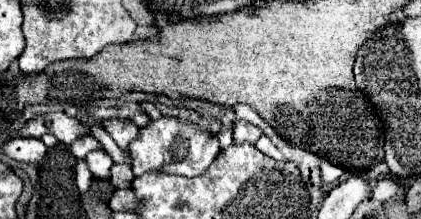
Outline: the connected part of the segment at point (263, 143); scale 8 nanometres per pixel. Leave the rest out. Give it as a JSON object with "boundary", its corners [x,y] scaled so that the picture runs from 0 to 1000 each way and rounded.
{"boundary":[[[620,621],[606,667],[610,667],[629,712],[639,712],[639,721],[648,721],[648,731],[672,731],[672,703],[658,685],[658,667],[653,667],[634,621]]]}

